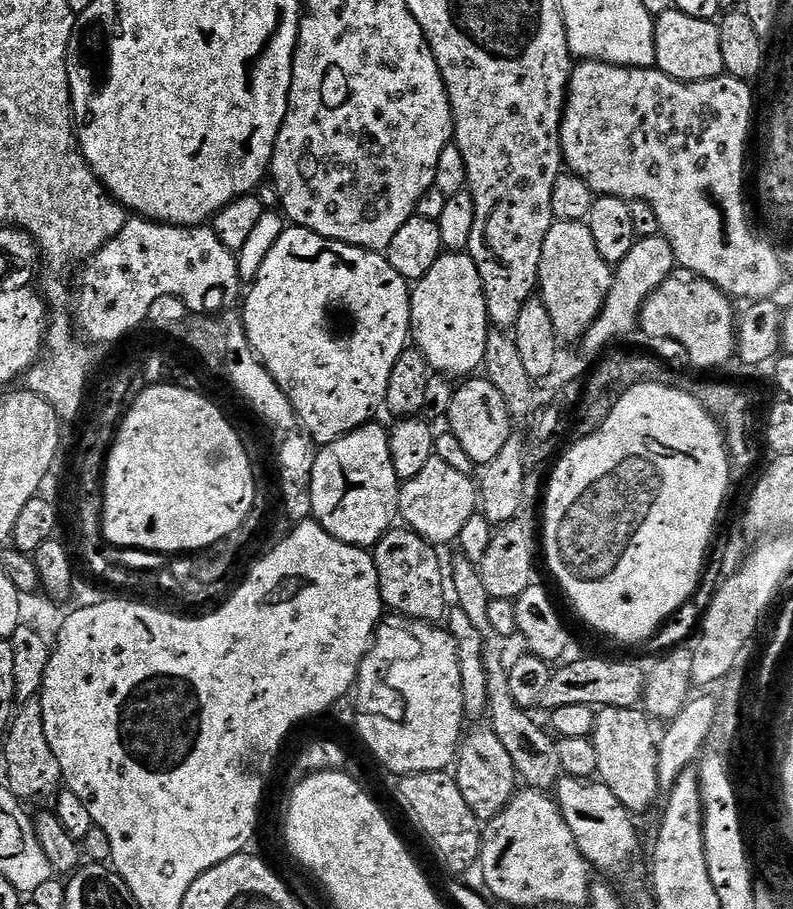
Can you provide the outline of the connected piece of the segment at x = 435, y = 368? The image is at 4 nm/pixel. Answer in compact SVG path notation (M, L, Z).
M464 252L441 254L438 262L434 262L434 266L430 266L428 273L421 280L415 281L411 294L412 331L410 336L415 347L424 356L429 369L445 378L453 378L452 376L471 377L475 373L472 371L475 368L477 371L484 363L486 342L490 331L482 278L478 274L478 266L474 266L471 256Z

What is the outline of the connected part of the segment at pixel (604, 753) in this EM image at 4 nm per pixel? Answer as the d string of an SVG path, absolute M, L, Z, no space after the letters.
M601 707L595 713L595 724L590 735L597 755L595 775L599 783L608 787L614 793L614 798L618 798L618 802L622 802L622 806L626 806L626 810L633 814L646 811L662 791L658 774L658 732L652 727L654 724L648 713L639 707Z

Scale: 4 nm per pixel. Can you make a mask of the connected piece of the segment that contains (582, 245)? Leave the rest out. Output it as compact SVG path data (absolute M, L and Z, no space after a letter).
M557 221L553 223L553 226L550 231L547 232L547 238L542 246L542 258L544 259L540 264L540 278L538 281L538 296L541 296L544 299L544 304L542 304L543 311L548 313L548 317L550 318L550 322L554 322L554 334L556 337L560 338L564 336L564 332L572 332L572 336L576 339L576 342L581 341L585 333L590 330L590 326L598 318L601 309L603 308L603 304L606 302L607 295L610 294L610 290L612 288L612 280L614 268L613 265L607 264L605 260L602 258L602 255L598 252L595 247L592 236L590 232L590 228L583 221Z

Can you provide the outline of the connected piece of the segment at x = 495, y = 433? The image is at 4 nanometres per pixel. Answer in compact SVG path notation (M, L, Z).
M468 378L461 388L452 393L452 401L446 415L446 428L462 442L462 450L470 454L473 465L487 466L501 453L502 446L514 431L514 417L508 410L502 394L487 378Z

